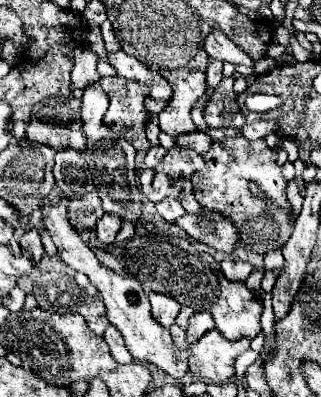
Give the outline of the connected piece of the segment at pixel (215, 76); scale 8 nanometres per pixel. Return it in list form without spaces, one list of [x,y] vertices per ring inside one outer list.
[[[210,59],[208,67],[206,67],[206,83],[208,83],[210,87],[216,87],[216,83],[220,83],[222,77],[224,77],[224,75],[222,75],[222,63],[216,61],[216,59]]]

